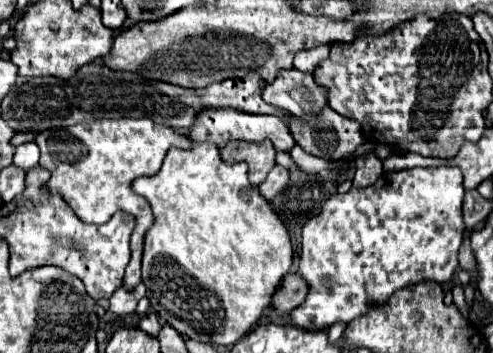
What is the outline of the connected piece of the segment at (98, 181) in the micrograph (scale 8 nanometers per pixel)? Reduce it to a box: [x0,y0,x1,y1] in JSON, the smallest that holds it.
[36,117,192,289]

